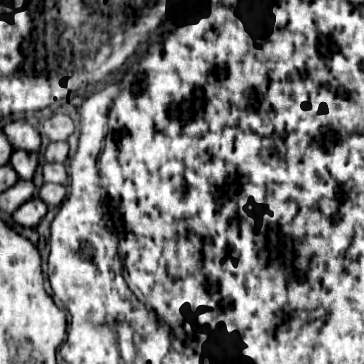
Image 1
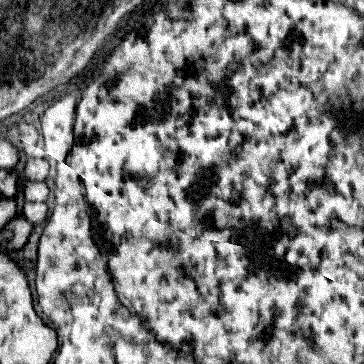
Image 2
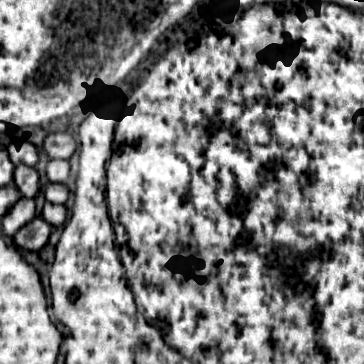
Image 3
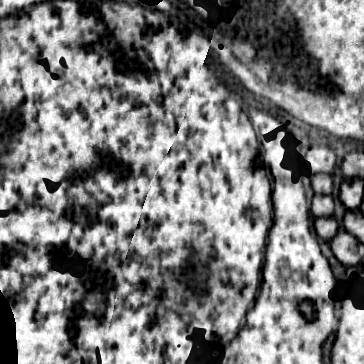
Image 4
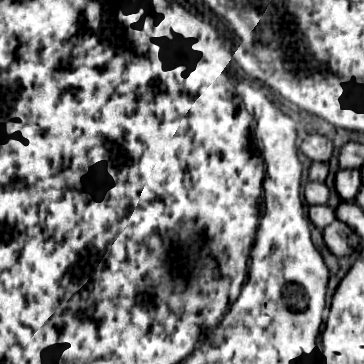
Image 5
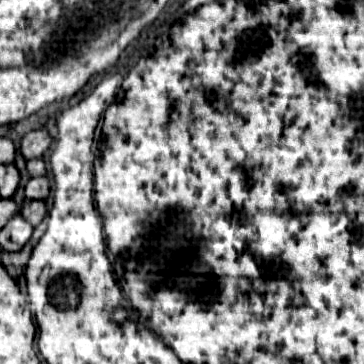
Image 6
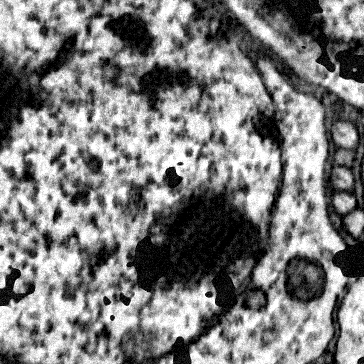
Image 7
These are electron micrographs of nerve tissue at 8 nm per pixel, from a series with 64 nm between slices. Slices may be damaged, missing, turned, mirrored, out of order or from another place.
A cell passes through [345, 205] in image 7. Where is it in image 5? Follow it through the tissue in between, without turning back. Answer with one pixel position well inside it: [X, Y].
[321, 216]

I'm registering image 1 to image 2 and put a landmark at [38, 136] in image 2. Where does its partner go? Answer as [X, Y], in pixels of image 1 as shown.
[70, 129]

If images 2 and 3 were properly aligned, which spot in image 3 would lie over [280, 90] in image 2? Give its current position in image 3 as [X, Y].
[323, 109]

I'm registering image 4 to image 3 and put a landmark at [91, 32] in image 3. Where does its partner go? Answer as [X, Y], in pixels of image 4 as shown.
[278, 43]

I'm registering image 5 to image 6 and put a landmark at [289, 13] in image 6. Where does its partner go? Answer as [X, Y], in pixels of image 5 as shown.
[79, 5]

